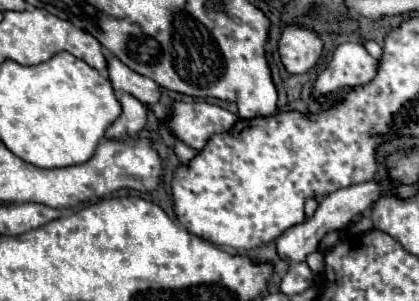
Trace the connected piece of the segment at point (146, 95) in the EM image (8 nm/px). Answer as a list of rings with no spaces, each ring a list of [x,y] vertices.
[[[108,56],[108,72],[114,90],[128,92],[144,104],[156,104],[160,100],[160,86],[154,80],[130,70],[116,56]]]

